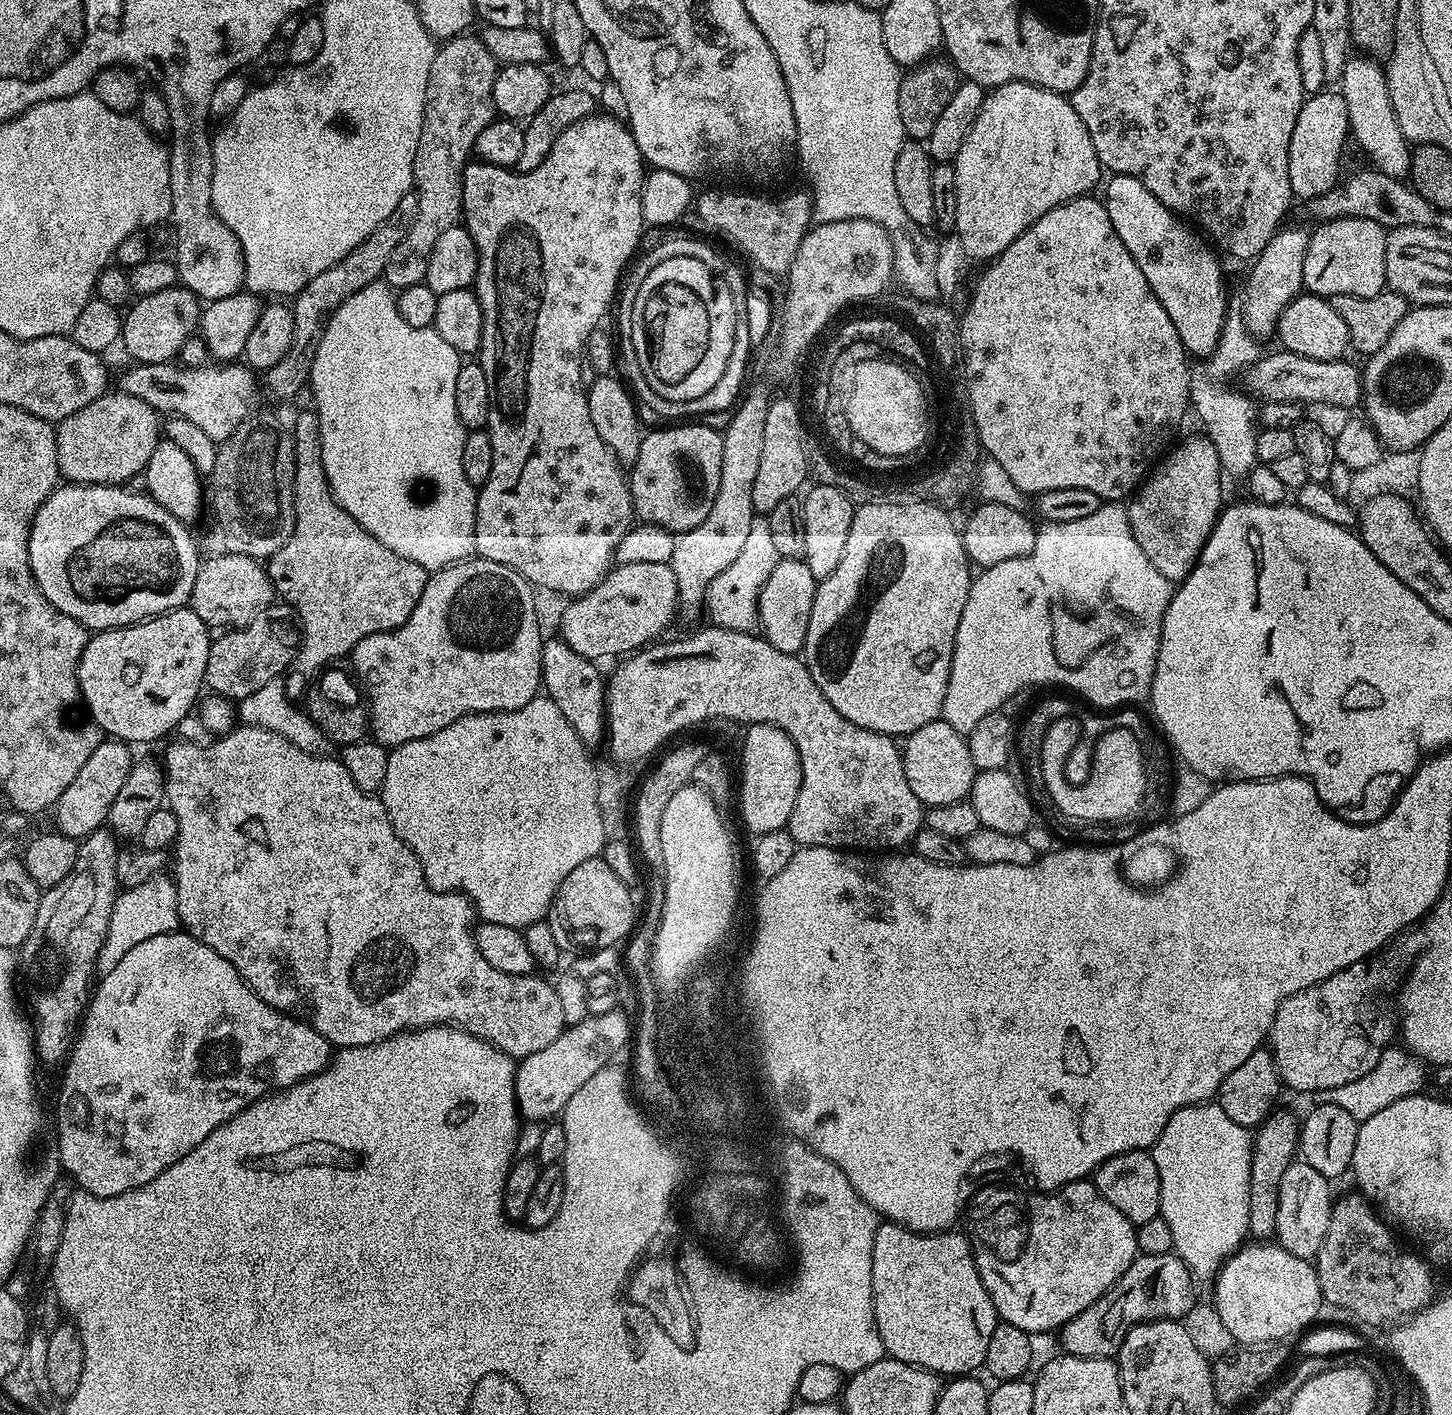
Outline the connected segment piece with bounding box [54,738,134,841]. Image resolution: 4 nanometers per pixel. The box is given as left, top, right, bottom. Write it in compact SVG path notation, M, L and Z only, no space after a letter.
M111 738L101 739L98 750L86 758L82 770L78 770L74 782L66 786L66 790L57 798L54 805L56 812L55 831L71 840L79 841L88 836L91 832L97 832L105 827L110 806L114 806L114 798L118 798L118 790L122 790L122 785L126 782L126 774L130 774L134 763L133 749L122 740Z

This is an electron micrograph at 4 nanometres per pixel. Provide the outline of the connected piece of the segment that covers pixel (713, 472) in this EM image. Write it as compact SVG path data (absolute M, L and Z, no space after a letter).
M684 422L681 428L660 428L640 441L638 458L630 466L632 507L643 523L653 524L673 534L694 530L710 514L722 478L722 442L719 431L707 428L704 422Z

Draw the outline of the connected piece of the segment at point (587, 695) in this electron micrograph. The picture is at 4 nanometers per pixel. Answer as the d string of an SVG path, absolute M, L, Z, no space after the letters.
M553 638L545 639L540 649L540 678L543 691L552 699L554 706L562 710L566 722L574 726L574 734L586 746L592 744L603 745L606 740L606 709L604 693L606 680L595 663L587 660L578 650L570 650L565 640Z

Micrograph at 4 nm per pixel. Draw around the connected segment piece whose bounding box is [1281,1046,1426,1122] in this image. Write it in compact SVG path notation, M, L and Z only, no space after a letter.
M1398 1047L1383 1049L1380 1052L1379 1062L1375 1064L1373 1070L1363 1075L1362 1078L1355 1079L1343 1086L1331 1088L1330 1091L1294 1091L1292 1089L1281 1093L1283 1105L1294 1113L1307 1114L1320 1105L1336 1104L1345 1110L1357 1122L1370 1118L1373 1114L1378 1114L1391 1102L1396 1102L1398 1098L1415 1095L1419 1093L1424 1082L1425 1067L1407 1049Z

